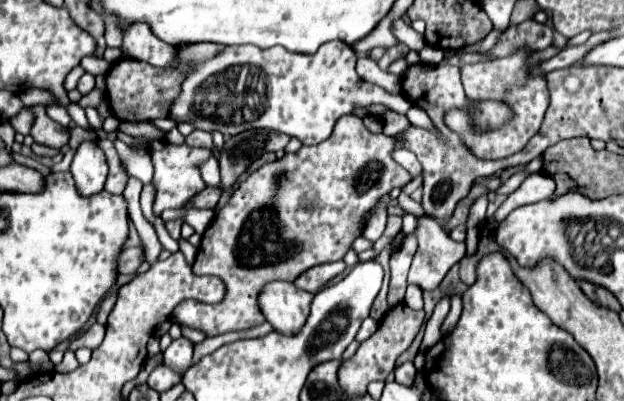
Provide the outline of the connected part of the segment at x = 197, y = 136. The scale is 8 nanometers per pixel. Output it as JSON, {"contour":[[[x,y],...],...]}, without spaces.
{"contour":[[[200,129],[192,131],[192,133],[186,137],[186,143],[192,145],[192,147],[206,147],[206,149],[212,149],[212,151],[214,151],[214,141],[212,141],[212,137],[210,137],[208,133],[200,131]]]}

